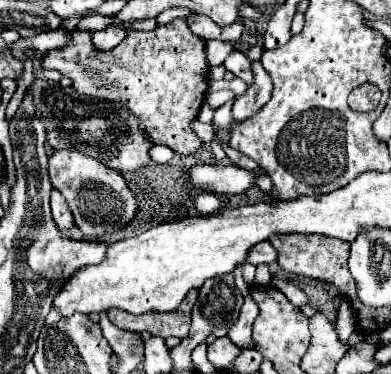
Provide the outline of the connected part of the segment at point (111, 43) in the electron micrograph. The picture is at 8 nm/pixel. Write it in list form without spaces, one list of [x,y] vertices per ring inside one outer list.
[[[108,27],[108,29],[96,31],[96,33],[92,33],[92,41],[94,41],[94,45],[100,51],[110,51],[118,43],[124,41],[124,29],[120,29],[120,27]]]

